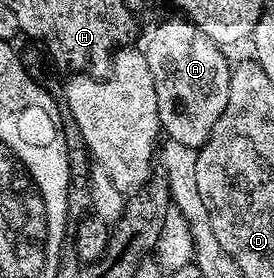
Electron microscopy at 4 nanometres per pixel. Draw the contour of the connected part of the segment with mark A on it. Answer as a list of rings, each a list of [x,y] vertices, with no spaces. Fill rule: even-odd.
[[[179,18],[180,20],[164,20],[152,33],[148,36],[148,41],[142,44],[142,51],[146,58],[146,66],[150,66],[150,75],[154,77],[154,94],[158,94],[158,118],[163,135],[174,142],[182,142],[182,146],[190,146],[199,150],[206,142],[206,138],[210,134],[210,130],[214,130],[214,122],[218,122],[218,118],[222,114],[222,110],[226,110],[226,98],[230,94],[230,78],[232,77],[232,68],[228,60],[224,57],[225,49],[219,44],[215,44],[210,37],[202,34],[202,30],[198,30],[198,26],[187,18]]]

